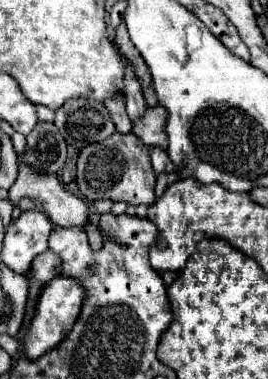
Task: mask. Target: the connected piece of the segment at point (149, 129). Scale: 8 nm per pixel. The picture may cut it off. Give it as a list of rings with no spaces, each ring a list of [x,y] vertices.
[[[147,107],[145,113],[133,121],[133,133],[145,143],[145,145],[159,145],[165,149],[165,109]]]

